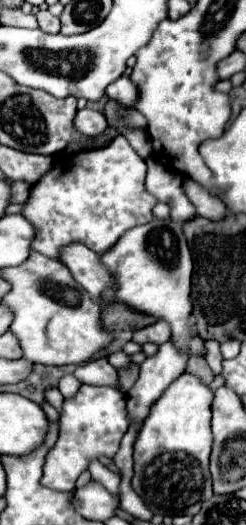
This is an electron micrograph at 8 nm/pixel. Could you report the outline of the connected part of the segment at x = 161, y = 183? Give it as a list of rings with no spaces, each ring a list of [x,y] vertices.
[[[153,156],[147,160],[149,176],[147,176],[147,188],[157,196],[157,200],[165,200],[171,206],[171,218],[177,222],[189,220],[189,216],[195,216],[195,206],[185,196],[181,182],[183,176],[179,172],[173,172],[171,168],[165,168],[161,162],[157,162]]]

